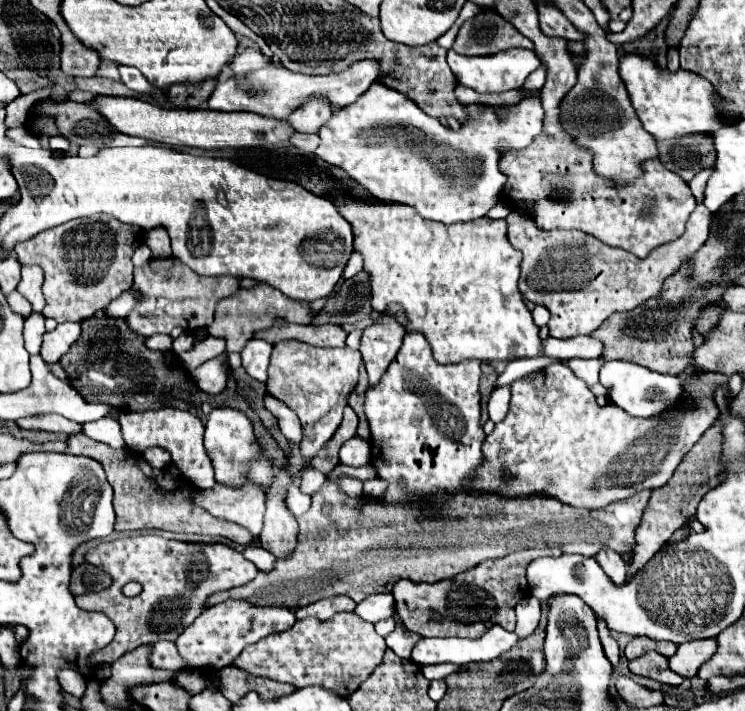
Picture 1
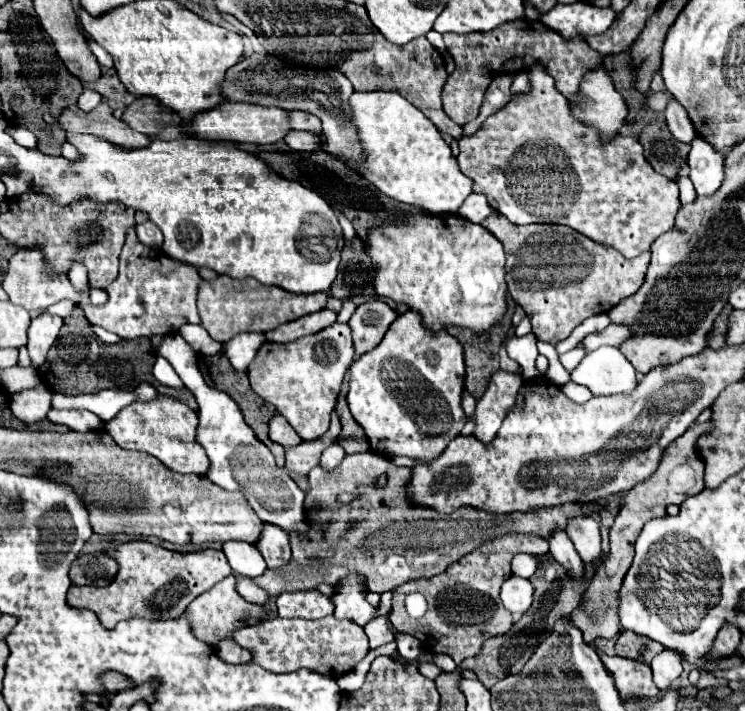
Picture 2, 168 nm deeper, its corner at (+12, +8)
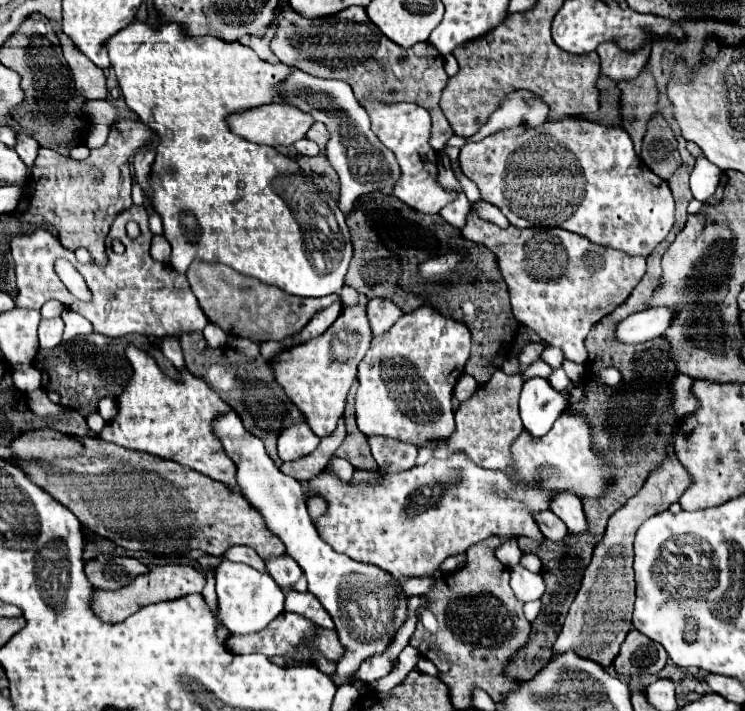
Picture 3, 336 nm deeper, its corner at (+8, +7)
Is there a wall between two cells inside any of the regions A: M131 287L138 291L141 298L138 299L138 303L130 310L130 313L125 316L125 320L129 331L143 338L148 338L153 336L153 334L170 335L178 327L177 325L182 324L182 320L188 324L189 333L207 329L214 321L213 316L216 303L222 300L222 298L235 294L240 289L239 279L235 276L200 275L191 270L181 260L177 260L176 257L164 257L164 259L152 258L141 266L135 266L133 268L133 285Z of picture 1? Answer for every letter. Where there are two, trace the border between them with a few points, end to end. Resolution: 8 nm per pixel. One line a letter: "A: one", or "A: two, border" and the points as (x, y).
A: one

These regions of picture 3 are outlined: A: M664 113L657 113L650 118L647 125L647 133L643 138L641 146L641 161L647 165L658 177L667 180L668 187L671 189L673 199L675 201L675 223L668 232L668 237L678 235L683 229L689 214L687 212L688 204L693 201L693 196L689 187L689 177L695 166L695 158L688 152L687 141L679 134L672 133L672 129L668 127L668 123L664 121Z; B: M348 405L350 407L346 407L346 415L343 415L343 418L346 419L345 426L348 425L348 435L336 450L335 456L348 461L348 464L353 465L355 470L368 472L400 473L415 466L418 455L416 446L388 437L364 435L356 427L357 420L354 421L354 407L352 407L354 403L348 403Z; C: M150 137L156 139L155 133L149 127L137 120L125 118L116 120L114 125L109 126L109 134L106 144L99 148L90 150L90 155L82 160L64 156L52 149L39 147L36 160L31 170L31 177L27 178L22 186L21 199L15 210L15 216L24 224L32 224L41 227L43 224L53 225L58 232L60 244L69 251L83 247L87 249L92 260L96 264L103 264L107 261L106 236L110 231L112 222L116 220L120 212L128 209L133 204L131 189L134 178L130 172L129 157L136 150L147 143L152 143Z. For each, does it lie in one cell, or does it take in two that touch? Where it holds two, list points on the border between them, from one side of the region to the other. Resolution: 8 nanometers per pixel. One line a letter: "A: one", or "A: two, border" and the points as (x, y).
A: two, border (677, 135), (677, 151), (681, 162), (667, 180)
B: two, border (367, 436), (369, 451), (377, 465), (378, 471)
C: one

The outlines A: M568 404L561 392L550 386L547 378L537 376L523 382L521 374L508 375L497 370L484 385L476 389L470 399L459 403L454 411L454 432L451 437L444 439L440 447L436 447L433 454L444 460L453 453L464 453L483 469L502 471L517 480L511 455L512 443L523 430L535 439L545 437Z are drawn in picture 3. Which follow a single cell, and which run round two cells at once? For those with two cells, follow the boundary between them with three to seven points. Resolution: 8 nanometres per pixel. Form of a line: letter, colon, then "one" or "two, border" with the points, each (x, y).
A: two, border (523, 382), (518, 397), (518, 413), (524, 429)

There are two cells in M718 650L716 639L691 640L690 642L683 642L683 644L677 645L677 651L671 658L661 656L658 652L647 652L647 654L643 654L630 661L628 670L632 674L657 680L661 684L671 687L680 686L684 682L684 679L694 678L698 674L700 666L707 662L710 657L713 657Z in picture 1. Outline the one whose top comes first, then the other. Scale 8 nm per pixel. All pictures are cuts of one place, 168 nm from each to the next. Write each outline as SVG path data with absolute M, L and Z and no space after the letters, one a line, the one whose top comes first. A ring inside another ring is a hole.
M698 639L677 645L677 651L668 659L672 672L691 679L698 674L700 666L718 652L716 639Z
M650 651L630 661L628 670L632 674L657 680L661 684L671 687L680 686L685 678L670 670L668 659L658 654L658 652Z

